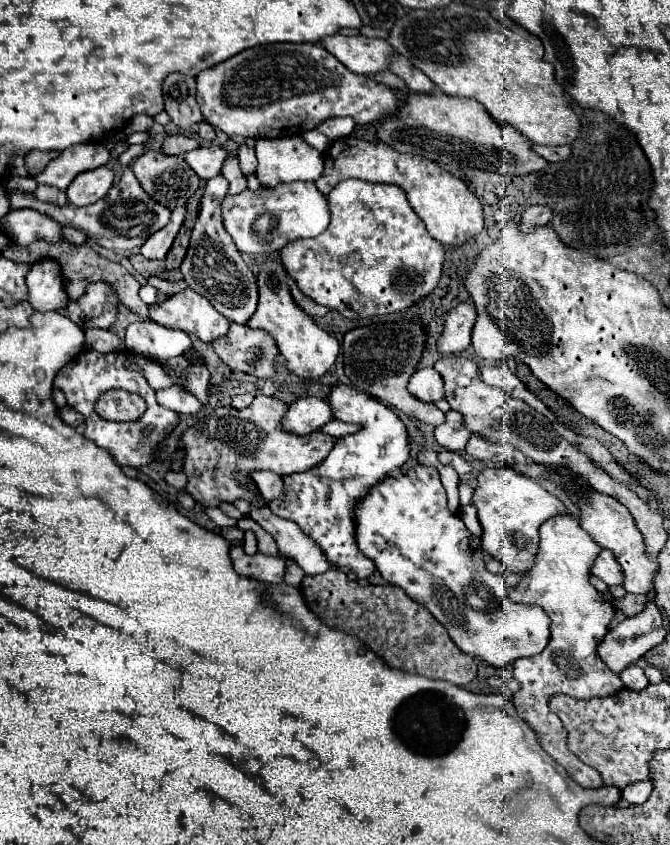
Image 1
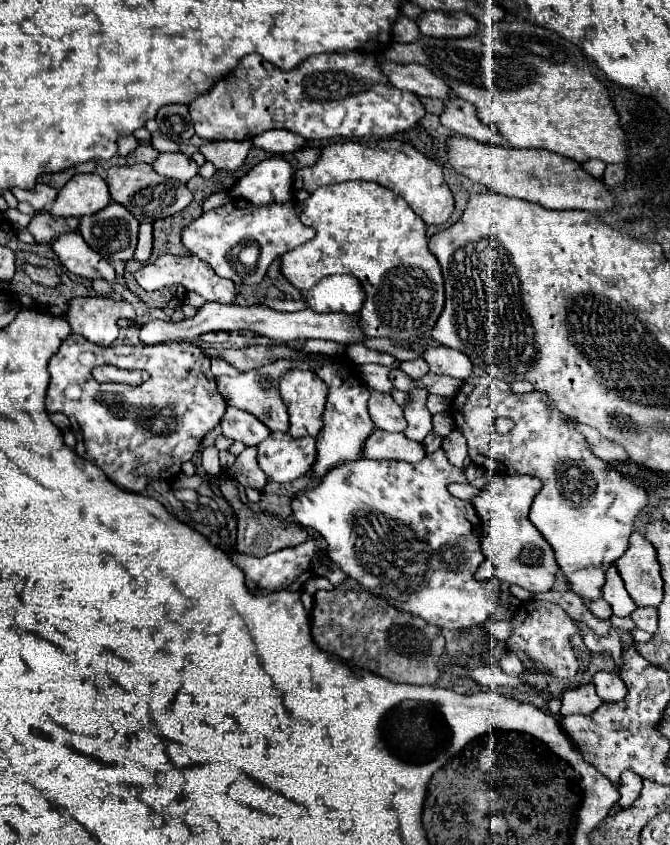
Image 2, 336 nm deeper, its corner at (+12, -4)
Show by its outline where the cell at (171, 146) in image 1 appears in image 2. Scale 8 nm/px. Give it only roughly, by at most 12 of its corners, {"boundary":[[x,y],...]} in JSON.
{"boundary":[[140,144],[126,162],[152,164],[158,156],[158,150],[152,146]]}

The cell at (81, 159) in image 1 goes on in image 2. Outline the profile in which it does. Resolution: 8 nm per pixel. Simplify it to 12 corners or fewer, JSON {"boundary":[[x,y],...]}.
{"boundary":[[48,184],[34,190],[14,188],[18,200],[30,202],[36,210],[48,210],[58,194]]}

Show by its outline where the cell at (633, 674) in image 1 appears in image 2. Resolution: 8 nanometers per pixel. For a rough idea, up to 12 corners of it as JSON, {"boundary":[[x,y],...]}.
{"boundary":[[596,672],[592,684],[604,702],[618,702],[626,686],[616,672]]}

